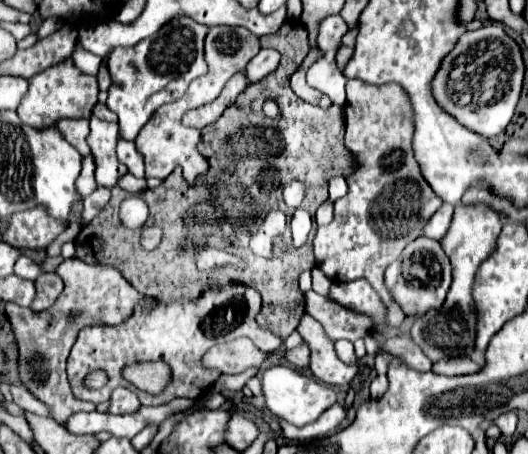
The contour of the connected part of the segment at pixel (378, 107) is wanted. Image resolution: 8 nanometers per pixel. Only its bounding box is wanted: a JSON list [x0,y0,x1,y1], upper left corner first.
[314,79,442,325]

